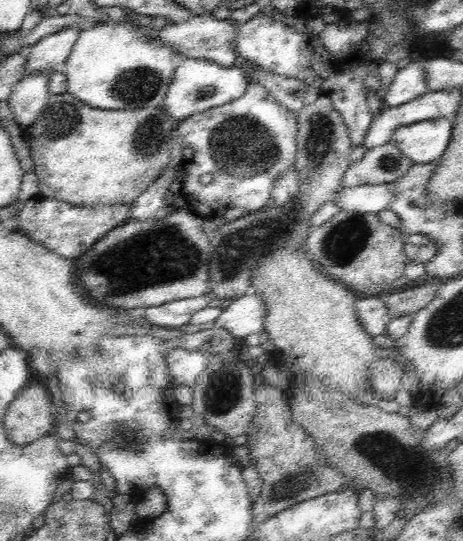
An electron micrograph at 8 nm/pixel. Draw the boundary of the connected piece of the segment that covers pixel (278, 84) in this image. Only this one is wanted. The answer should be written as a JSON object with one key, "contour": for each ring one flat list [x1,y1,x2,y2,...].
{"contour":[[251,67,251,76,267,88,267,91,283,106,287,106,293,113,299,113,306,95,305,81,295,77,285,77,266,69]]}

